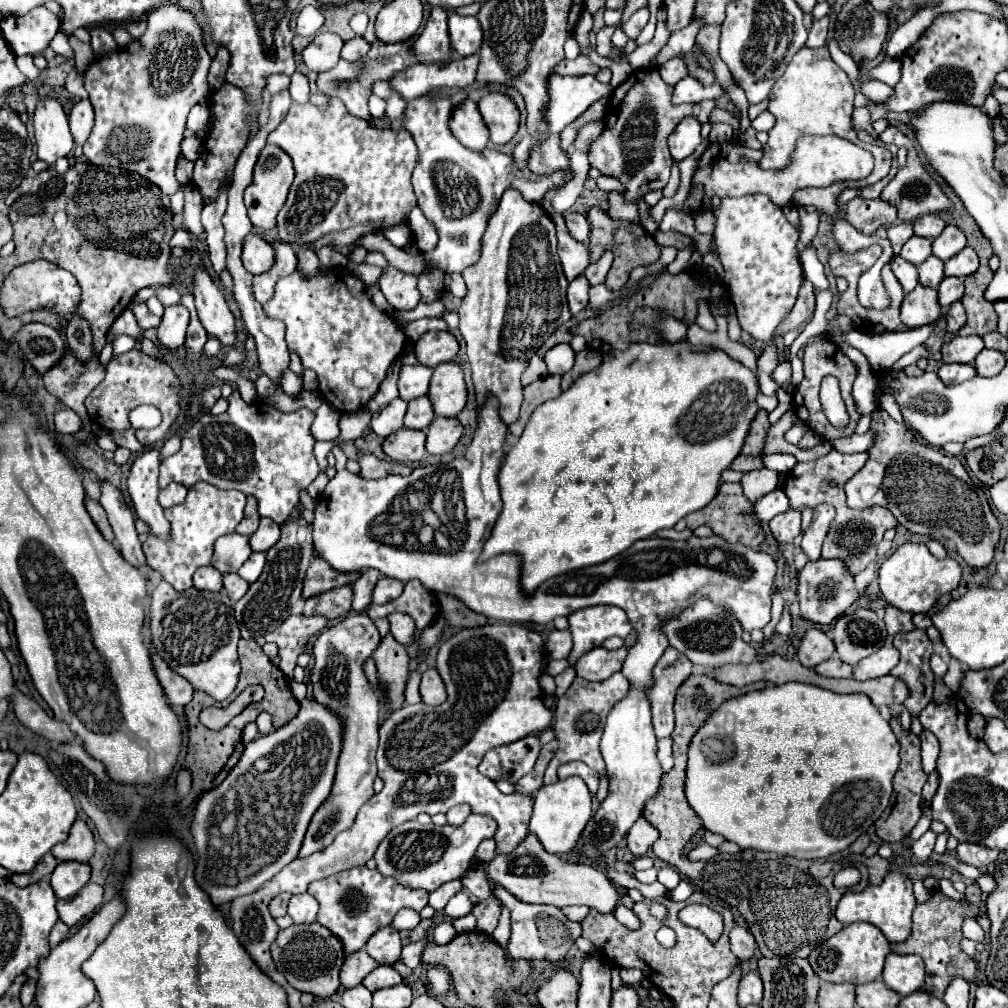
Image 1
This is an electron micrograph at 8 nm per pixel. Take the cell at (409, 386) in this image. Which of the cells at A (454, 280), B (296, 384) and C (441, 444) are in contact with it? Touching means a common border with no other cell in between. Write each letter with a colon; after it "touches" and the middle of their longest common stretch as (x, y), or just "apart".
A: apart
B: apart
C: apart

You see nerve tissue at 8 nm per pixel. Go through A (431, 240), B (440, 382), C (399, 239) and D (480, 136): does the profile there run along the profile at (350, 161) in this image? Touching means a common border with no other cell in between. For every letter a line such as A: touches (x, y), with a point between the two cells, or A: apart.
A: touches (409, 214)
B: apart
C: touches (394, 224)
D: apart

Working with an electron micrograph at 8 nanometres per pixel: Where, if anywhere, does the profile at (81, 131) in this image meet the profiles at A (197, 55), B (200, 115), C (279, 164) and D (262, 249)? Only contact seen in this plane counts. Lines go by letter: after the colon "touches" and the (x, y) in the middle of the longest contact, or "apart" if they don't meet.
A: touches (94, 121)
B: apart
C: apart
D: apart

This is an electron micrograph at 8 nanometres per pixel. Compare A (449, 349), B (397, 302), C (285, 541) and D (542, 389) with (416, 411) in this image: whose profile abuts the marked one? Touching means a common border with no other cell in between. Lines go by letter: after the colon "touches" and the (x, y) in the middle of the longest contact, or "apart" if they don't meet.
A: apart
B: apart
C: apart
D: apart

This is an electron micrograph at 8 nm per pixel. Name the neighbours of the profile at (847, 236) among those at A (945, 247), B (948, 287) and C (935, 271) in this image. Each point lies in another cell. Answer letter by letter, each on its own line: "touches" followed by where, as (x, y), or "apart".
A: apart
B: apart
C: apart

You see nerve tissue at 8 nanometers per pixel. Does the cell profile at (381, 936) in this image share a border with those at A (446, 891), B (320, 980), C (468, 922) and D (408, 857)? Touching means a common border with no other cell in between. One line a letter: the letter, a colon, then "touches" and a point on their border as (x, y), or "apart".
A: apart
B: apart
C: apart
D: apart

